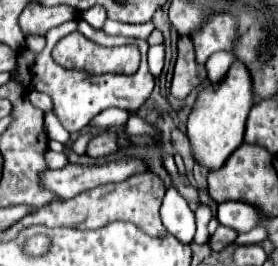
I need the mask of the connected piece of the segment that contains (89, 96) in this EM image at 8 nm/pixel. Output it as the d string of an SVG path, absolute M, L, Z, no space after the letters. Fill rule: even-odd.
M70 20L70 22L64 22L62 26L58 28L52 28L48 34L46 34L46 48L40 52L40 54L34 54L30 50L24 50L18 54L18 66L16 66L16 74L18 74L18 80L20 84L26 88L26 90L40 90L40 92L46 92L52 102L54 102L54 112L62 126L70 132L70 134L76 134L80 132L82 128L88 126L88 122L100 114L102 110L106 108L122 108L122 110L132 110L136 112L152 94L152 88L154 88L154 78L148 70L148 64L146 64L146 50L148 50L148 42L146 40L136 40L136 38L124 38L124 36L110 36L102 30L94 30L88 22L84 20ZM66 32L82 32L88 40L100 44L100 46L120 46L120 44L136 44L140 48L140 54L142 54L142 62L140 62L140 68L136 74L132 76L122 76L122 74L100 74L100 76L94 76L94 74L88 74L88 72L78 72L78 70L66 70L62 68L60 64L54 62L52 58L52 48L54 44L66 36Z

